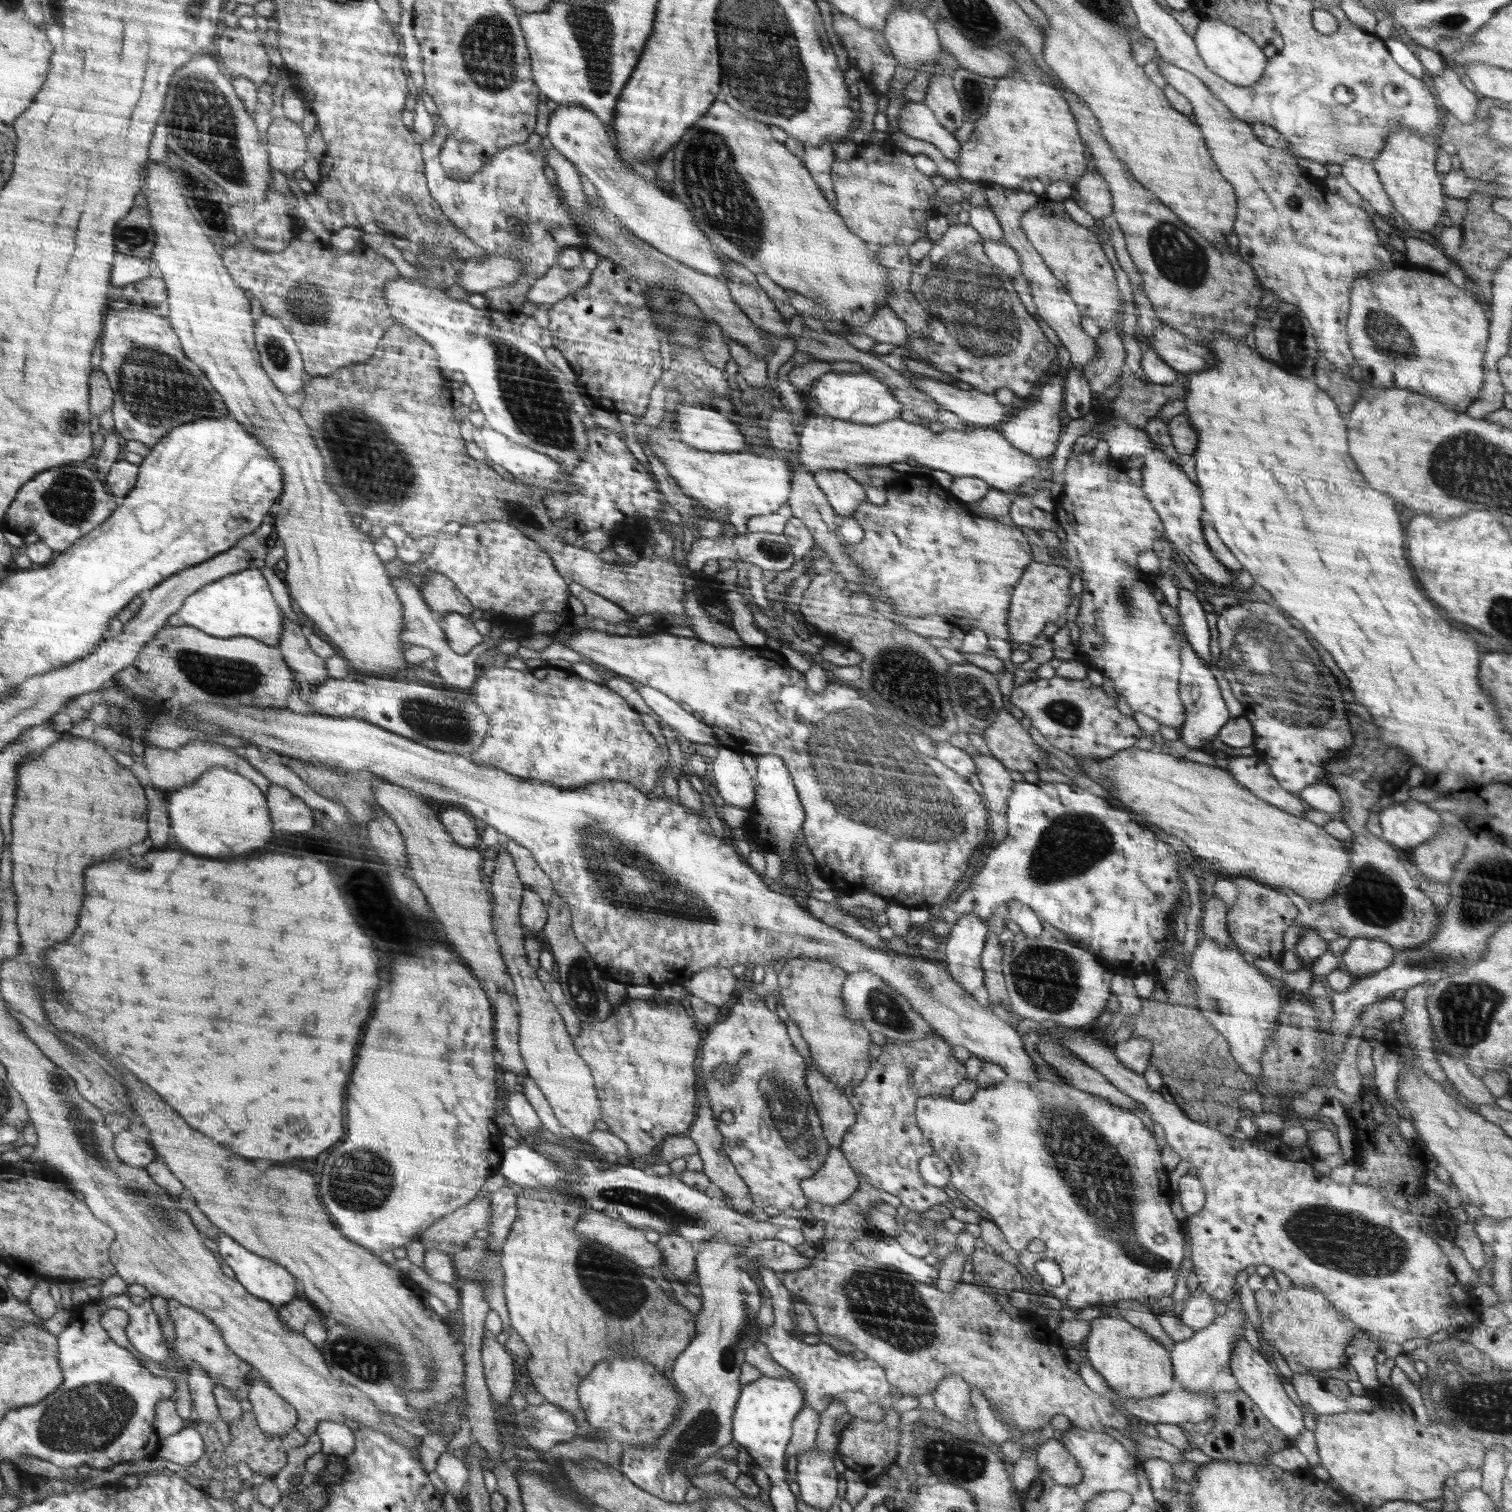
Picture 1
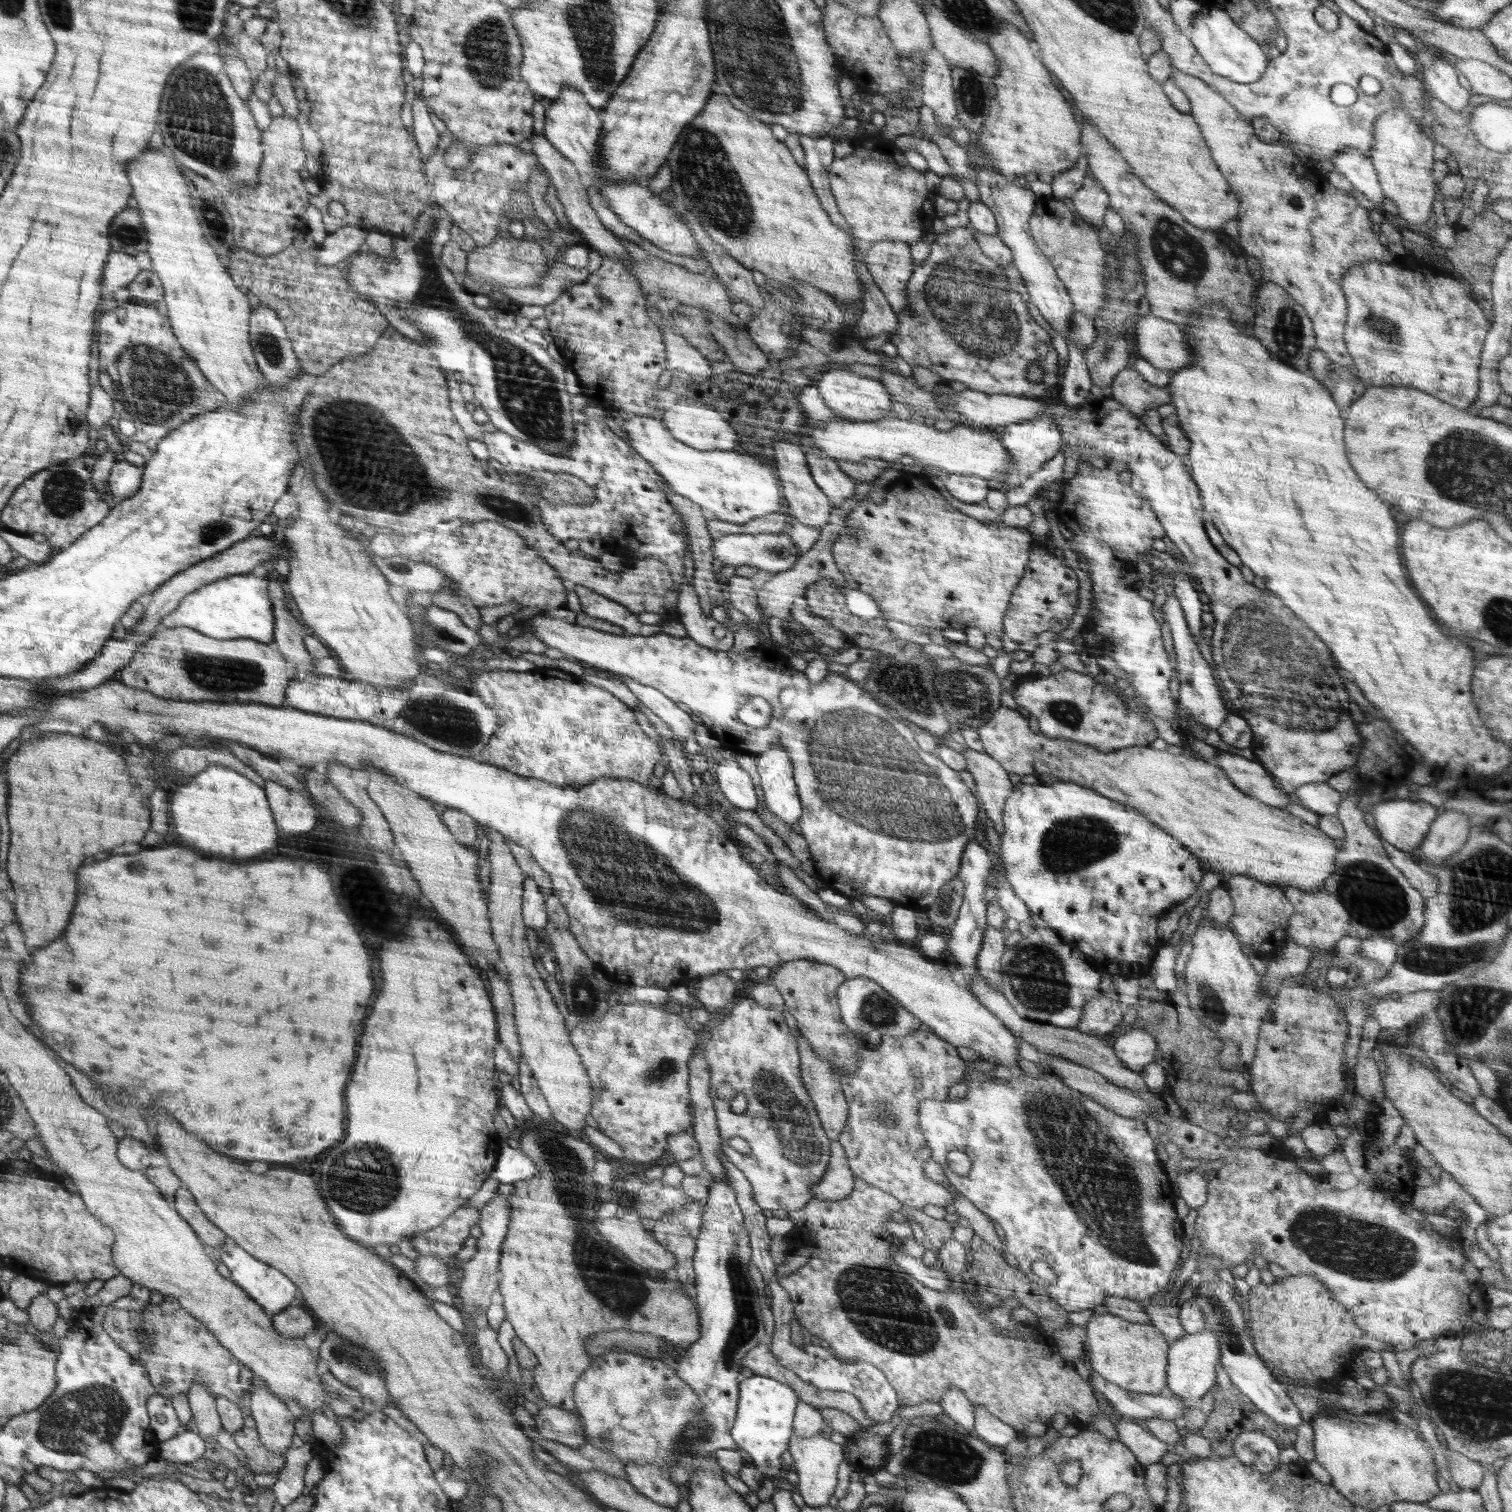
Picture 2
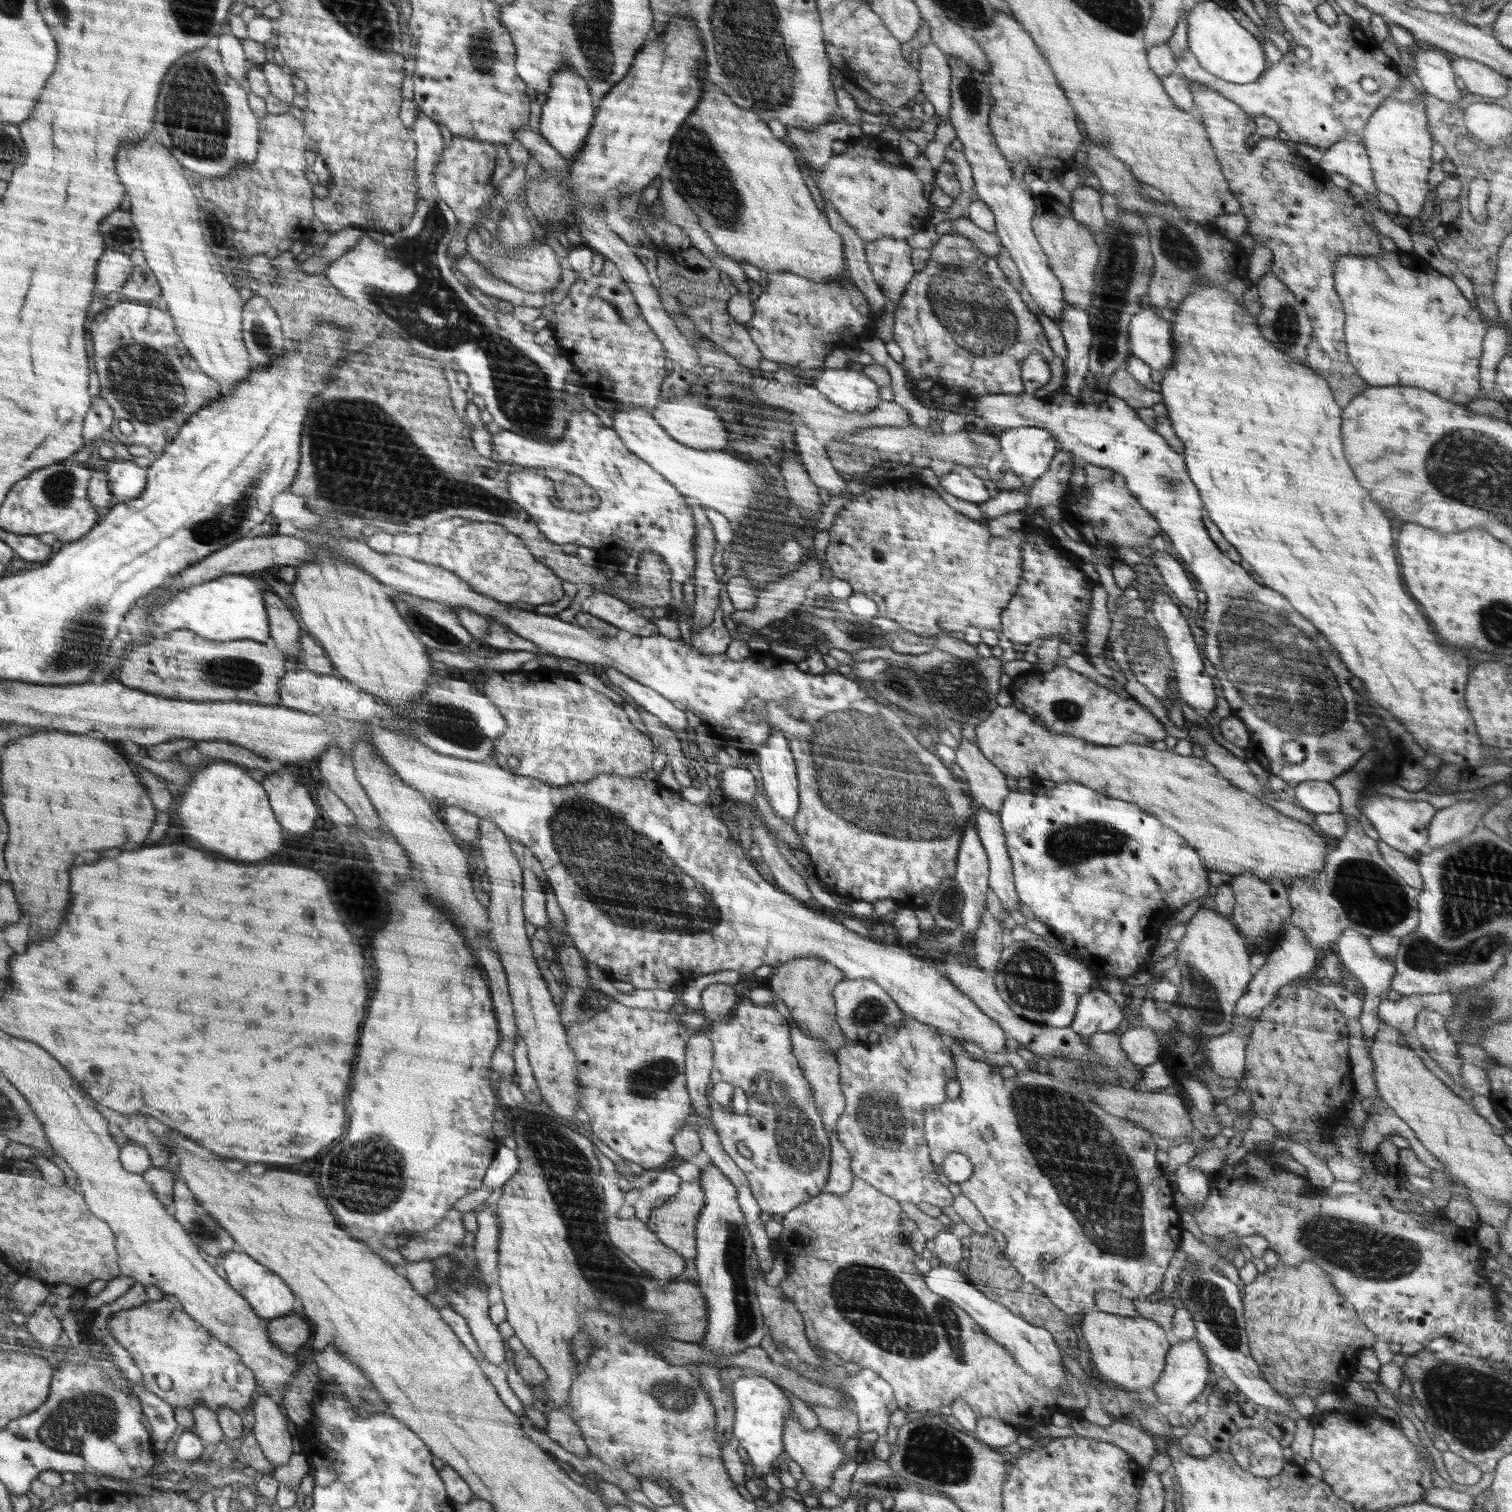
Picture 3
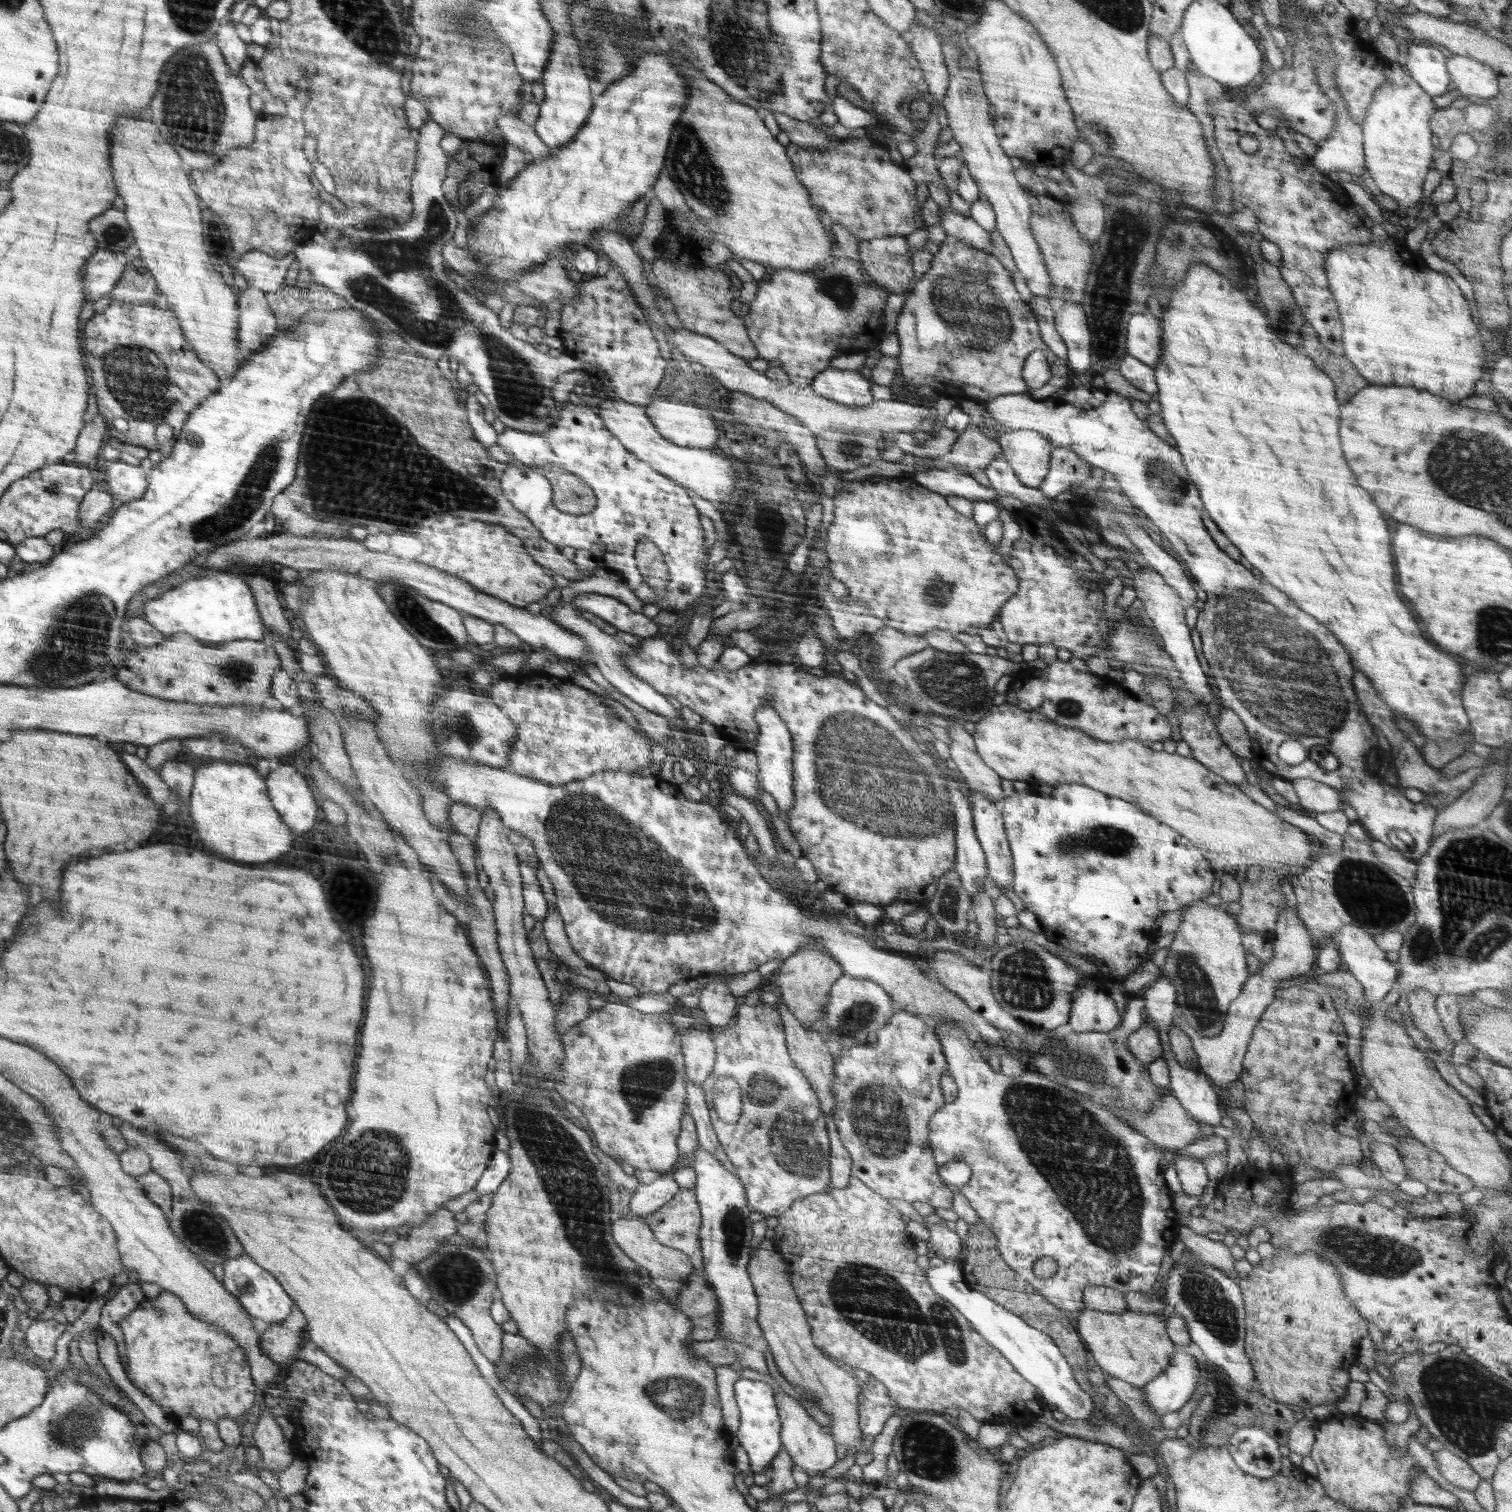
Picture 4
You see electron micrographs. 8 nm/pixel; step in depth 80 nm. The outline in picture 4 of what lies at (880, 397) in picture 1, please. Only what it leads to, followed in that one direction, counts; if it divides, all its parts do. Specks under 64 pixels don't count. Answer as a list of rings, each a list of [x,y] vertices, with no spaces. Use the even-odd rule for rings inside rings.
[[[829,367],[810,386],[816,394],[850,408],[869,407],[875,401],[873,386],[859,371]]]

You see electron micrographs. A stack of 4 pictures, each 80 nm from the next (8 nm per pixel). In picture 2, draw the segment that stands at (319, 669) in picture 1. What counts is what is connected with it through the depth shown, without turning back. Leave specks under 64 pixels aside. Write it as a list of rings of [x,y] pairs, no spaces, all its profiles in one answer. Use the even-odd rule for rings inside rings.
[[[280,599],[273,600],[274,615],[277,618],[277,626],[274,630],[274,646],[280,652],[285,653],[286,658],[296,666],[298,673],[312,673],[315,659],[305,648],[303,637],[305,628]]]

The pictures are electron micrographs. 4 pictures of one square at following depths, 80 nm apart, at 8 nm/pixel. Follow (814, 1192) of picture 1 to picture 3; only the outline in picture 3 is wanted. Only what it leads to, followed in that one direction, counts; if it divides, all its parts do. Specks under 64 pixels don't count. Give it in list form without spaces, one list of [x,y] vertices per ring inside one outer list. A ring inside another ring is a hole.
[[[831,1132],[833,1143],[833,1162],[830,1163],[831,1175],[825,1187],[824,1193],[841,1195],[850,1190],[852,1184],[852,1172],[850,1172],[850,1156],[846,1147],[841,1143],[837,1132]]]

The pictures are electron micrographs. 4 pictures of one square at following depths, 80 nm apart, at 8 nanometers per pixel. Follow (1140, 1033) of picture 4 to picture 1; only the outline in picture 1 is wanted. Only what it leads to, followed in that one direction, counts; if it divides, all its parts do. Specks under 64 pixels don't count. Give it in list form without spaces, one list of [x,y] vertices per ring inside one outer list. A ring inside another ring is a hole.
[[[1130,1037],[1126,1041],[1119,1042],[1112,1049],[1117,1059],[1134,1072],[1142,1074],[1152,1063],[1153,1044],[1146,1037]]]

